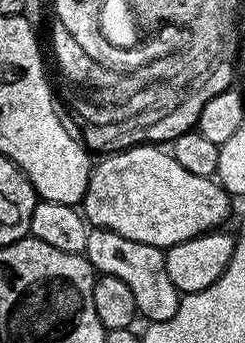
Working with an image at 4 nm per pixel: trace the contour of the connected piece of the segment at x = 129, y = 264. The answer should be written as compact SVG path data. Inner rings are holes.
M93 228L83 255L100 275L120 278L131 289L138 313L142 317L146 316L144 319L148 323L167 322L167 318L175 314L182 293L171 282L171 274L167 274L165 252L162 249L147 246L147 242L131 242L131 238L115 234L115 230Z

